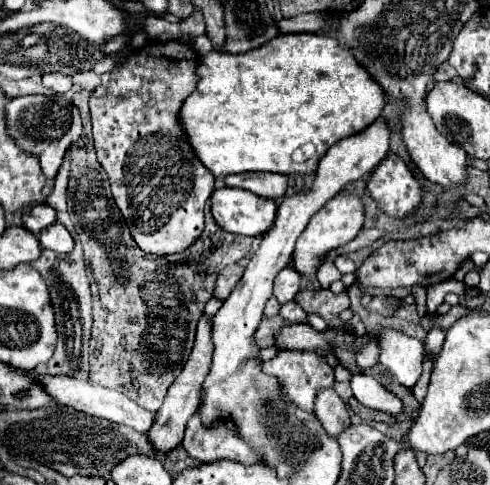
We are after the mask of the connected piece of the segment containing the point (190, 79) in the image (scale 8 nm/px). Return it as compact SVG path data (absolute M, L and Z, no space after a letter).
M178 40L166 42L164 46L134 50L124 64L102 76L100 86L89 99L98 160L110 176L112 198L126 218L134 242L146 254L170 256L184 252L202 234L204 204L214 192L214 176L202 166L202 162L198 162L178 124L178 110L186 96L194 92L198 82L196 60L198 54Z

